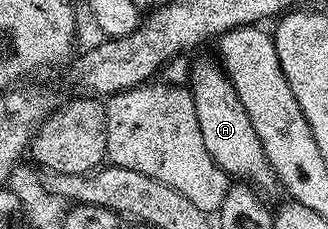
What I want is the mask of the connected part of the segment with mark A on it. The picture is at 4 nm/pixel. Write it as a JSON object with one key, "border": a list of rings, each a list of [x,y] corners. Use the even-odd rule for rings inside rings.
{"border":[[[215,58],[212,59],[200,59],[193,65],[190,83],[203,144],[214,161],[233,180],[251,183],[253,187],[267,193],[272,186],[277,186],[276,173],[268,163],[262,141],[258,141],[258,133],[254,133],[254,125],[250,125],[250,117],[242,101],[238,101],[238,93],[229,81],[228,74]]]}

